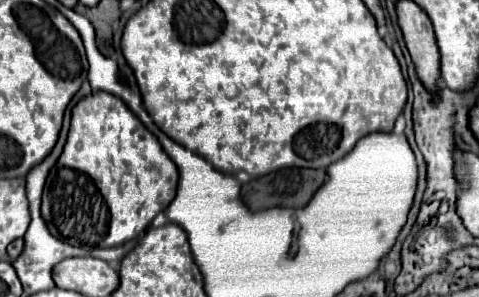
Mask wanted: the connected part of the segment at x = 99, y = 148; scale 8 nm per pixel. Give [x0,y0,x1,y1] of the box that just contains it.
[41,92,179,250]

